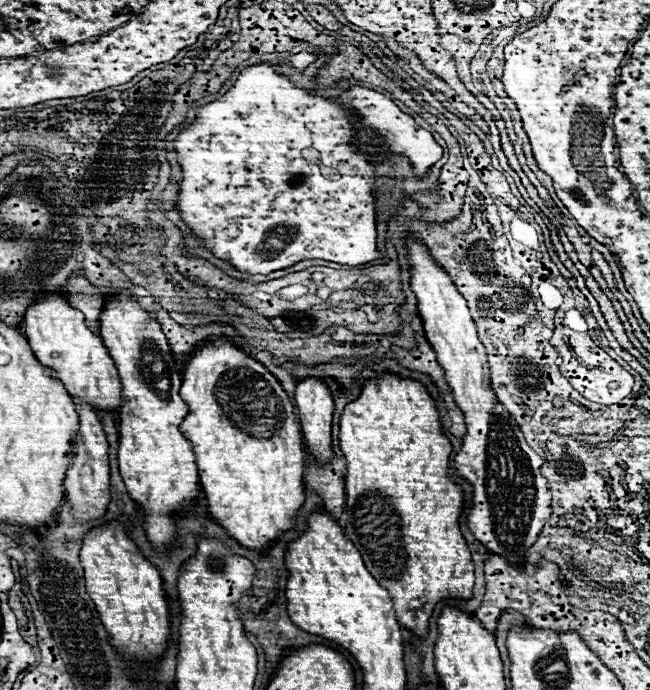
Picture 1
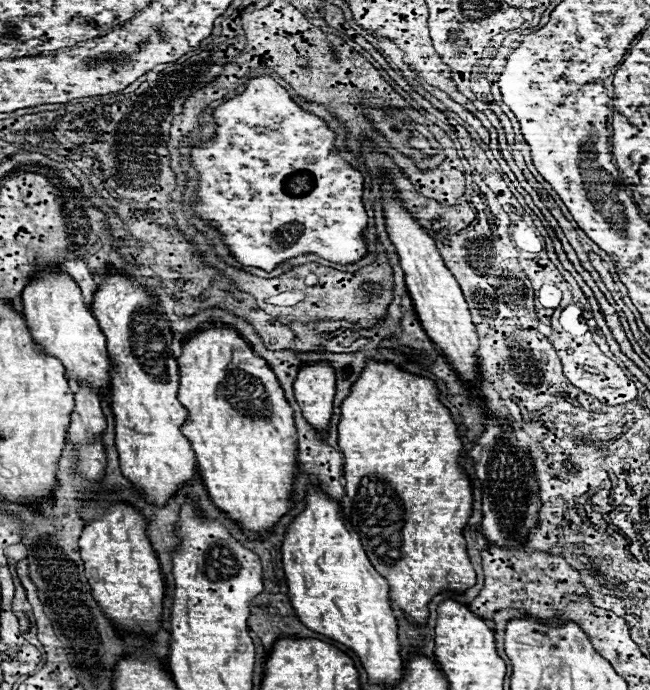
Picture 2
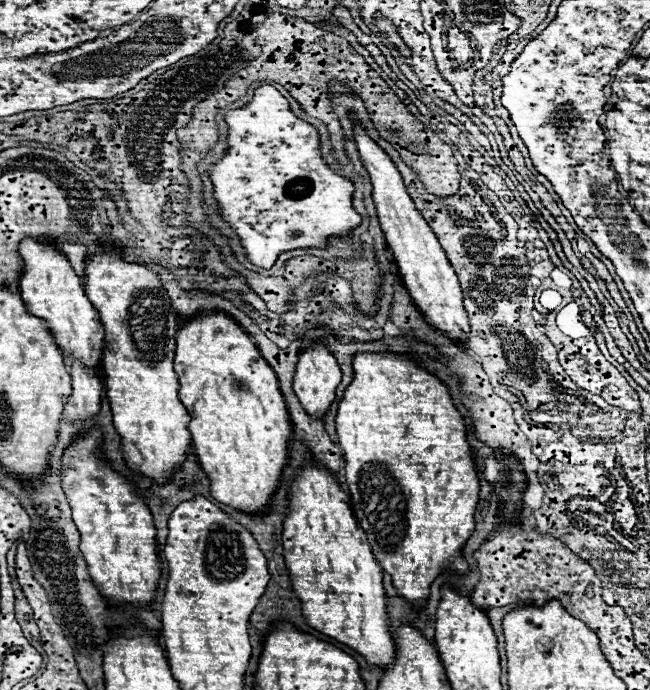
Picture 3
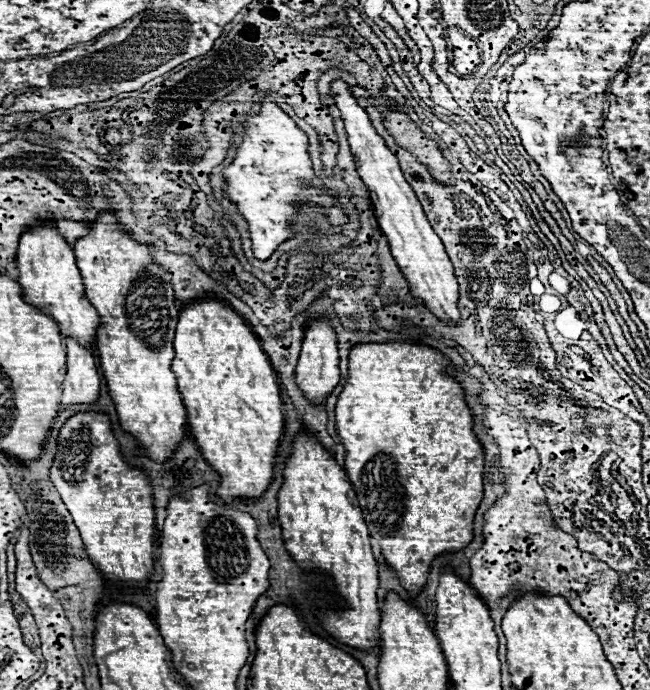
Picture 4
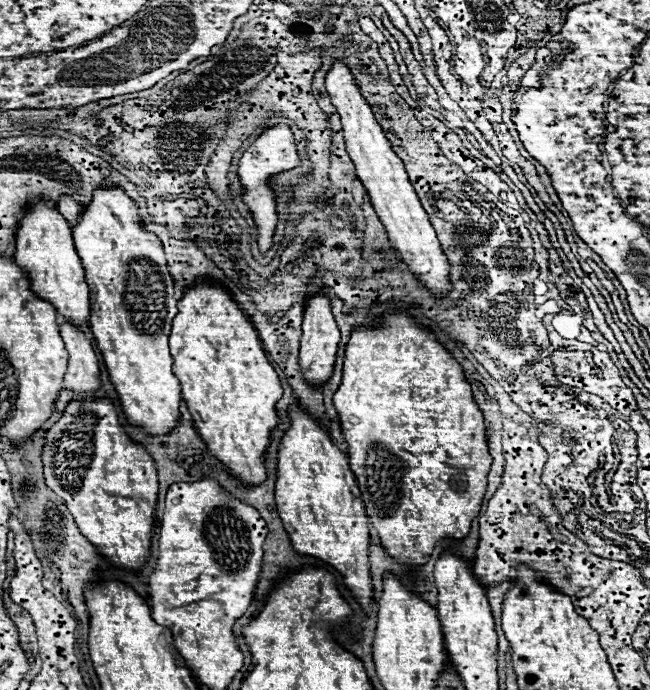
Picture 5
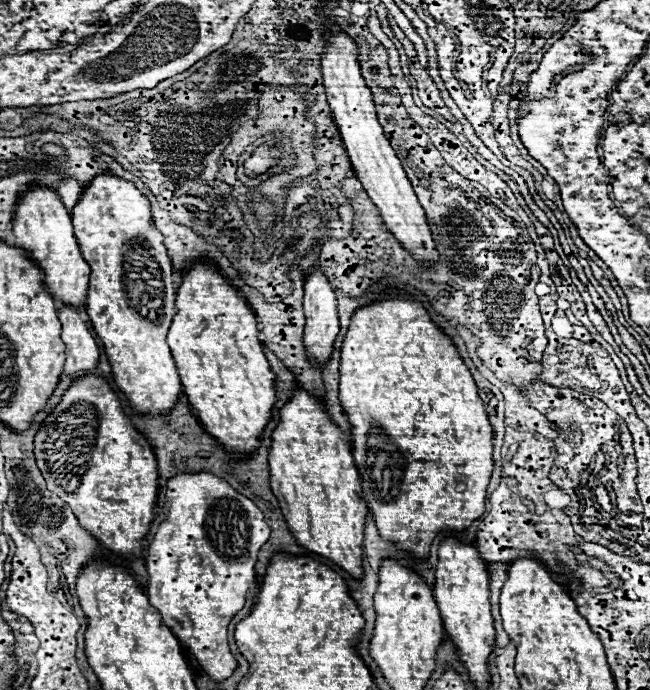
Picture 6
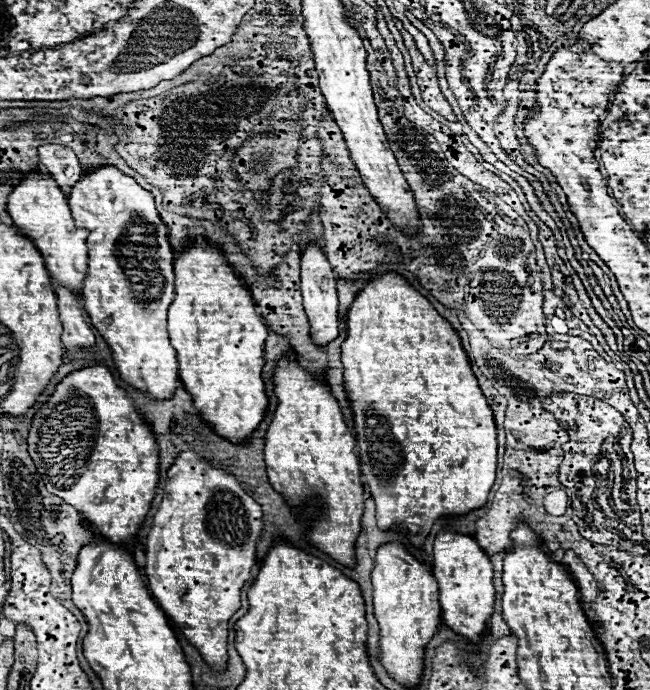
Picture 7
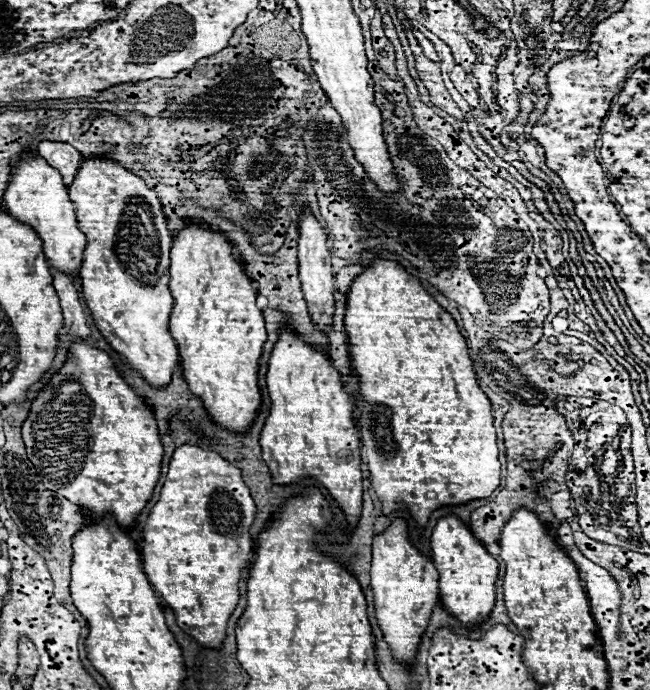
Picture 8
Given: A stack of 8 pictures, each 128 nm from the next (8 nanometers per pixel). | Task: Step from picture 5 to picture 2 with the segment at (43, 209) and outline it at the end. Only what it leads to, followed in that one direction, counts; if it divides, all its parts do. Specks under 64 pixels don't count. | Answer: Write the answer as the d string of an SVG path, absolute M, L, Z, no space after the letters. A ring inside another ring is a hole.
M50 268L38 272L38 276L34 276L22 292L22 306L22 312L38 348L62 360L66 376L70 380L84 380L96 390L110 386L106 336L102 334L96 318L92 316L92 310L84 304L80 286L72 280L72 276Z

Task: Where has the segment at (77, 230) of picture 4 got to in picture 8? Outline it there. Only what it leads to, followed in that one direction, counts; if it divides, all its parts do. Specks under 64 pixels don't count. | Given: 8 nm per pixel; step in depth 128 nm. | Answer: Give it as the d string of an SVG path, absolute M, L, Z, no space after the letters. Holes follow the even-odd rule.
M44 140L38 144L38 154L64 176L66 186L72 184L72 180L78 172L78 164L82 160L82 154L74 146L70 146L66 142Z

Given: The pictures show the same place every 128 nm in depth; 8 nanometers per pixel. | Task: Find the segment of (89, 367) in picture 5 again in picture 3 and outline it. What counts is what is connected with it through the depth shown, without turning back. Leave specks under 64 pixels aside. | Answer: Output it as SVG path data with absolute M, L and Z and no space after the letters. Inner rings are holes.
M76 358L72 360L70 376L72 376L72 394L64 404L64 418L68 422L76 422L96 416L100 410L100 394L102 394L100 378L94 376L92 370L86 368Z

